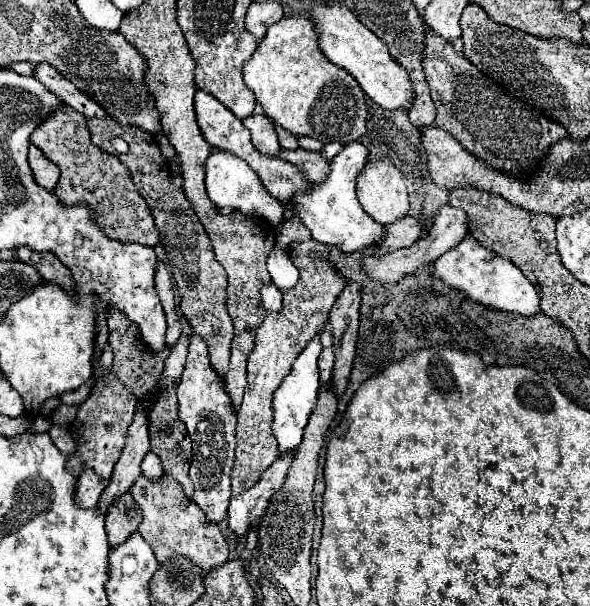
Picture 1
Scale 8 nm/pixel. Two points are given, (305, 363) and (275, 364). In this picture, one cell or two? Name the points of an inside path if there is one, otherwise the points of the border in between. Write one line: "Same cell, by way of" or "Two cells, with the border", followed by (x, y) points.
Two cells, with the border (277, 444), (274, 435), (272, 435), (274, 391), (290, 372), (296, 357), (304, 350), (308, 341), (312, 337), (317, 336)

